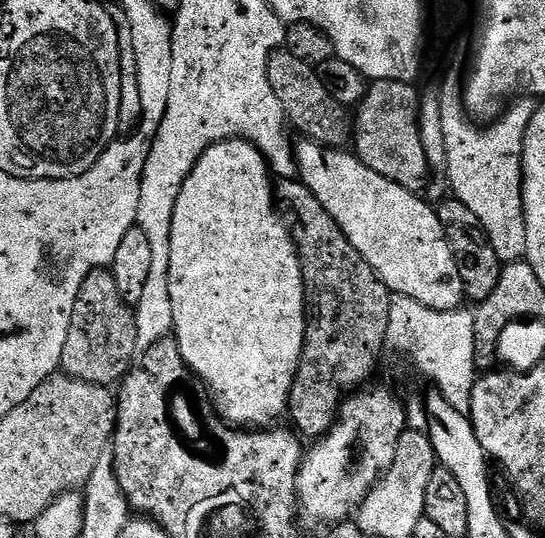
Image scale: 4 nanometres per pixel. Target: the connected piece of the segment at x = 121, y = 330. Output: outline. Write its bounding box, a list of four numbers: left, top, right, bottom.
[63,269,139,386]

